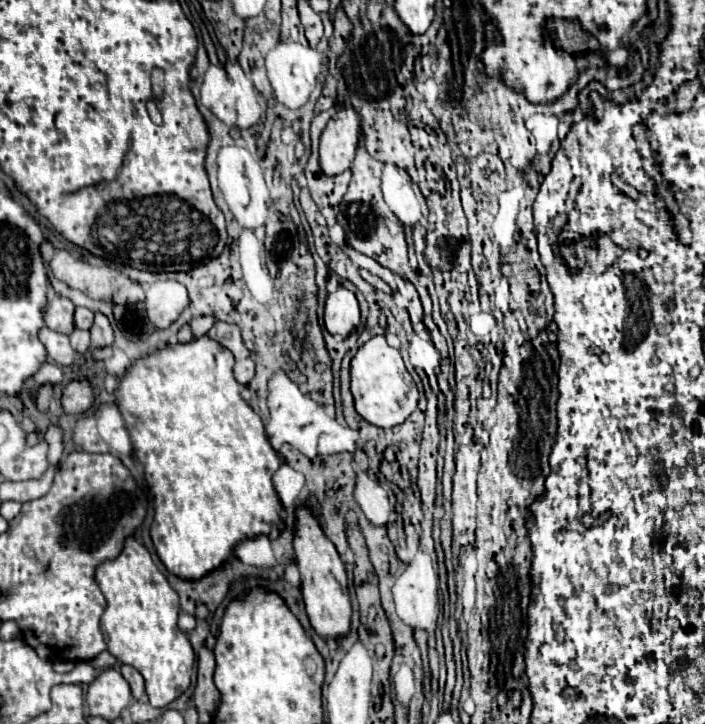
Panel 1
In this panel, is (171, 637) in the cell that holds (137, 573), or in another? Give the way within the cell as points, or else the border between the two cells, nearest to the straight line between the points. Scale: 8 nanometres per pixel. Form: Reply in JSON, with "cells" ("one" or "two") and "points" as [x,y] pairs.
{"cells":"one","points":[[163,616]]}

